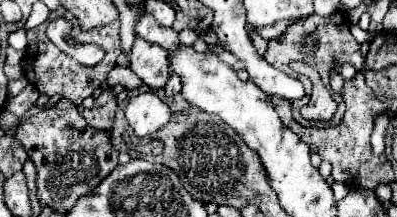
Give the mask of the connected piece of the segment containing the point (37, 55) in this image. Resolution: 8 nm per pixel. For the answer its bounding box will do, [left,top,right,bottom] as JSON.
[23,19,121,106]

